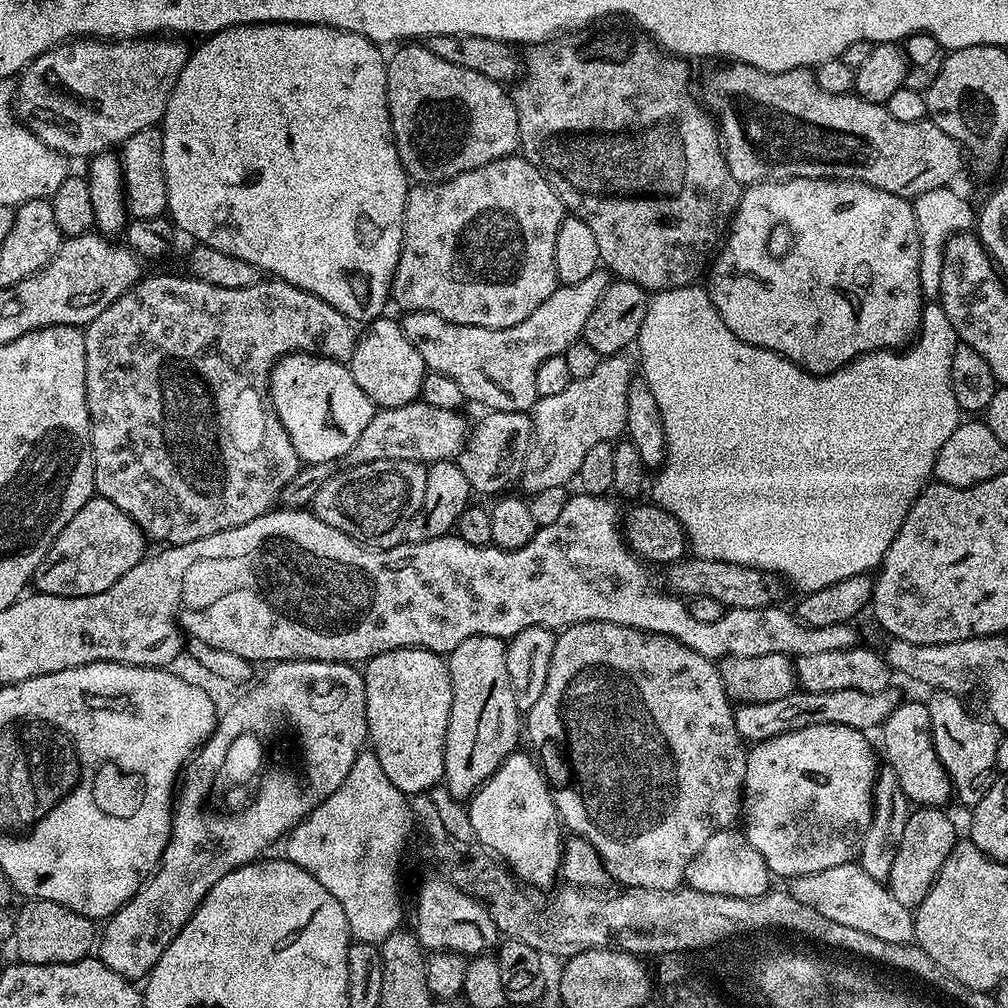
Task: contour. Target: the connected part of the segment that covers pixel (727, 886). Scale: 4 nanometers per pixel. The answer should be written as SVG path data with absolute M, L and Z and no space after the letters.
M740 830L715 832L710 842L694 854L686 877L687 887L706 894L726 894L730 898L758 898L773 887L772 883L774 877L766 866L766 858L750 846L748 837Z

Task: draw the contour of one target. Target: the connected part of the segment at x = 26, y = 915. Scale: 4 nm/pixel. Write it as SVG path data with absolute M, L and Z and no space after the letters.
M25 899L20 912L15 913L14 945L26 964L69 964L85 959L98 940L98 928L88 917L62 906L58 902Z

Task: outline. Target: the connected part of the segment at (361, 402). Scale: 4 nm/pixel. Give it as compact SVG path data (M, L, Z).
M292 352L289 356L281 356L280 359L276 361L276 365L272 367L272 377L268 380L266 388L270 393L271 411L272 408L276 411L276 413L274 413L275 419L278 421L279 427L282 429L286 440L286 435L288 435L288 440L292 443L289 444L291 451L298 453L301 461L303 461L305 465L332 464L333 462L336 462L336 459L338 459L339 456L340 459L347 457L348 451L352 449L354 442L358 442L358 438L362 435L362 430L366 430L366 426L370 426L370 418L378 410L372 400L370 398L366 398L366 394L358 387L358 382L354 382L352 369L347 363L338 360L331 360L325 356L314 356L310 352Z

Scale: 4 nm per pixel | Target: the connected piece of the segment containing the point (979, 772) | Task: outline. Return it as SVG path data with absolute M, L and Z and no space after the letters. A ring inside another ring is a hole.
M936 690L929 696L932 697L927 697L926 703L930 710L930 731L934 750L950 778L955 799L960 799L962 803L968 804L967 806L974 806L984 797L984 789L993 779L996 767L994 754L998 750L1002 733L991 719L979 720L978 717L971 716L964 709L957 693Z

